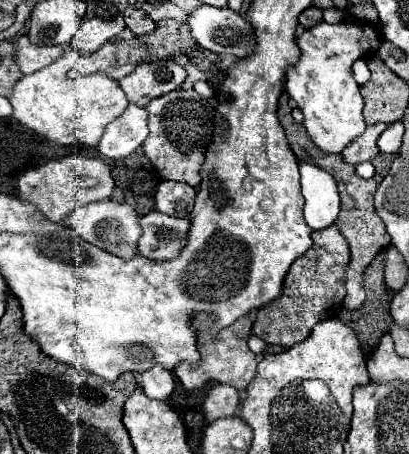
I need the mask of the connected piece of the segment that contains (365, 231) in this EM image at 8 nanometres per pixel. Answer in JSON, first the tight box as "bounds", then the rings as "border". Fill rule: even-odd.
{"bounds":[277,93,391,311],"border":[[[283,93],[279,97],[279,109],[277,109],[277,115],[279,115],[279,121],[285,129],[285,135],[287,135],[287,141],[293,149],[293,153],[297,155],[297,159],[303,159],[307,163],[315,163],[317,167],[323,167],[325,171],[329,171],[337,185],[339,185],[339,195],[341,195],[341,211],[339,211],[339,217],[335,221],[335,225],[339,227],[339,231],[343,233],[343,237],[349,241],[349,249],[351,249],[351,261],[347,265],[347,297],[343,299],[343,307],[349,309],[349,311],[355,311],[363,305],[365,301],[365,287],[363,287],[363,275],[365,275],[365,269],[369,267],[369,263],[373,261],[373,257],[391,243],[389,239],[389,233],[383,225],[383,221],[375,215],[375,207],[373,207],[373,195],[375,195],[375,189],[377,189],[377,183],[373,179],[361,179],[355,175],[355,167],[349,165],[345,159],[341,159],[341,155],[327,155],[323,151],[317,149],[317,145],[311,141],[311,137],[307,135],[305,127],[301,123],[295,123],[293,117],[291,117],[291,107],[289,107],[289,95]]]}

